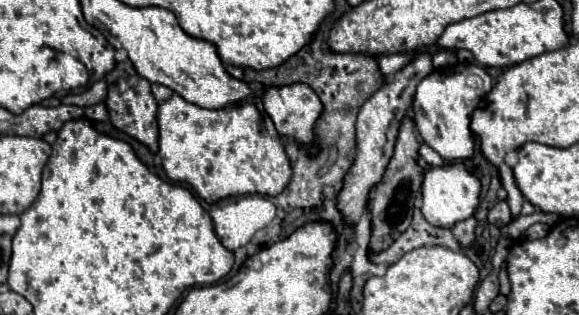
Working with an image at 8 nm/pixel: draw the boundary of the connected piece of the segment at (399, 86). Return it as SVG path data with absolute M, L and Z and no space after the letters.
M418 52L414 56L414 60L404 66L400 72L396 72L360 110L358 114L358 122L356 122L356 138L358 138L358 148L356 148L356 156L354 156L354 164L352 170L346 174L344 180L344 188L338 196L338 210L344 214L344 218L350 224L356 224L364 204L366 204L366 194L380 182L386 164L392 158L394 152L394 142L398 136L398 128L402 118L408 112L408 106L414 98L416 86L422 78L426 78L432 72L432 58L426 52Z

